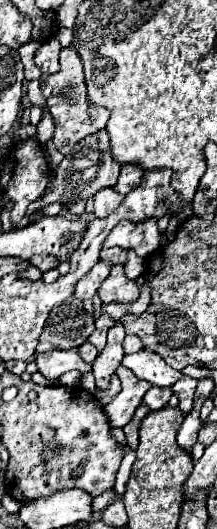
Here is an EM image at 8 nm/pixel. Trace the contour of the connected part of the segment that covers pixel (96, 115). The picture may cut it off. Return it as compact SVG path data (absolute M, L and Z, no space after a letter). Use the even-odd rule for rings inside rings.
M66 46L60 52L60 72L40 76L40 88L42 88L42 94L46 98L48 110L54 118L54 124L56 124L52 142L54 142L54 146L60 154L64 154L64 156L70 154L70 150L74 148L74 144L78 140L82 140L84 136L94 134L94 132L98 132L100 128L106 126L110 112L104 106L98 106L98 104L90 102L88 92L86 92L84 66L82 66L82 60L80 60L78 52L72 46Z

